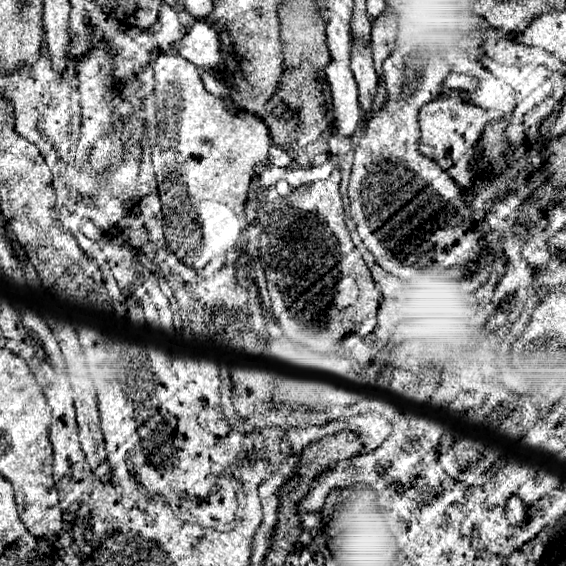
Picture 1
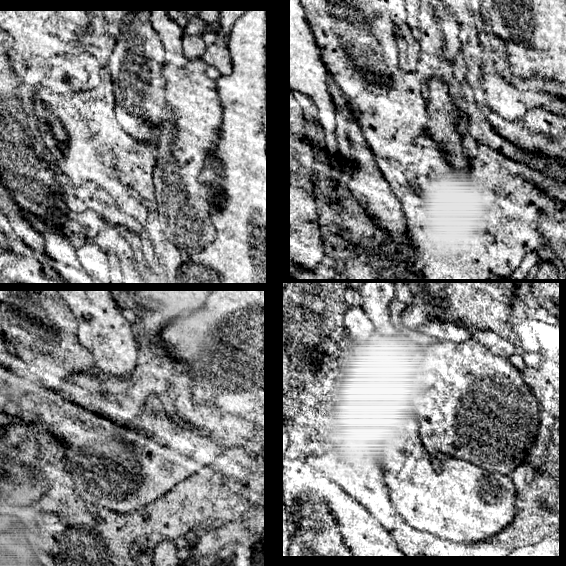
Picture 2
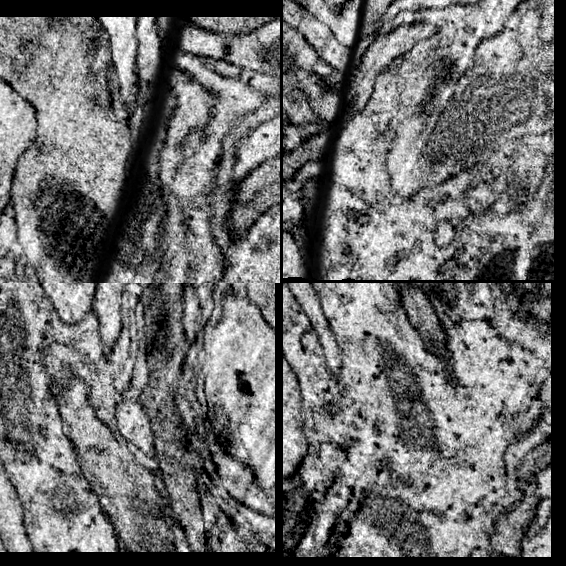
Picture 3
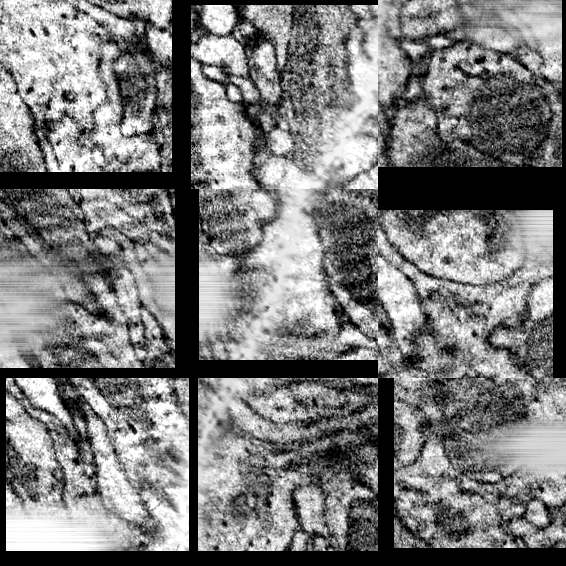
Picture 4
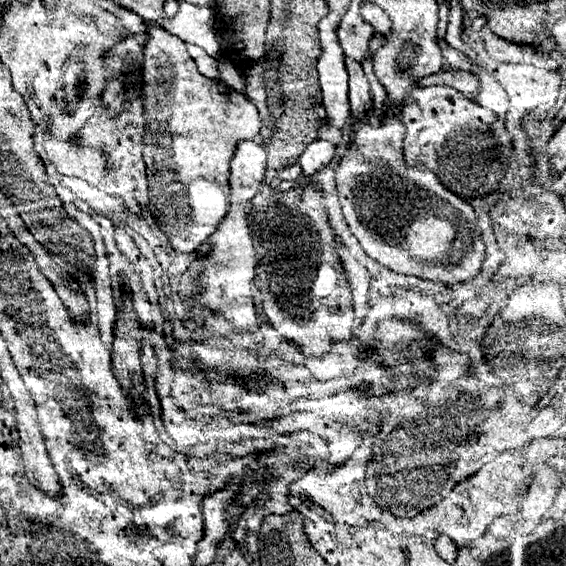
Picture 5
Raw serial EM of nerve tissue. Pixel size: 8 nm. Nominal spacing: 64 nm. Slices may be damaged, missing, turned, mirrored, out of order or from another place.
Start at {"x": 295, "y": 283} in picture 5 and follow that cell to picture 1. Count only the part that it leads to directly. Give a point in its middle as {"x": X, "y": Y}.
{"x": 319, "y": 285}

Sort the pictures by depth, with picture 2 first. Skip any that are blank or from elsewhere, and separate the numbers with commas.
2, 4, 5, 1, 3

